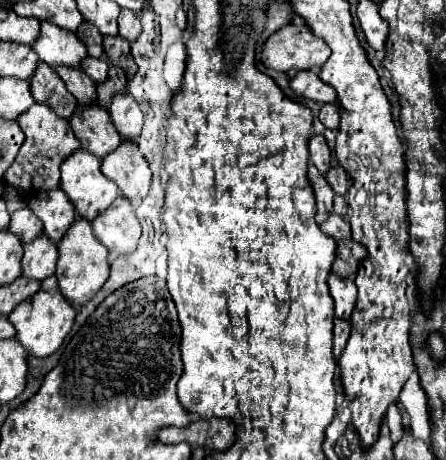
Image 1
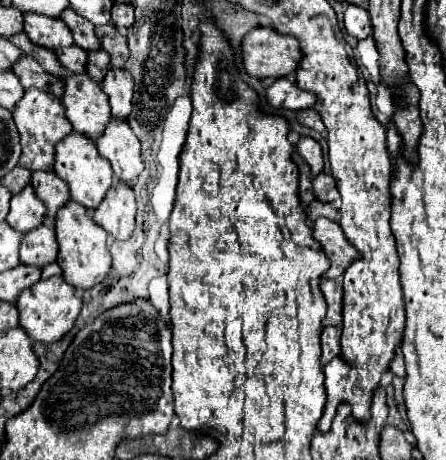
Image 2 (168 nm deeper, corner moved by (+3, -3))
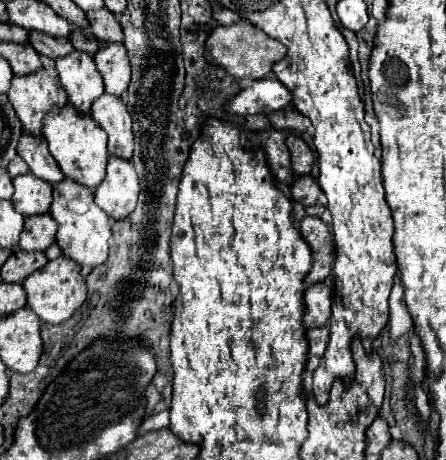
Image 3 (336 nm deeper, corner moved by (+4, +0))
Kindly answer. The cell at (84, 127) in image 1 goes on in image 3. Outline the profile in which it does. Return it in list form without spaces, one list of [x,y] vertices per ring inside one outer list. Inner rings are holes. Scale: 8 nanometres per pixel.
[[[73,51],[71,55],[55,59],[59,81],[65,87],[69,101],[81,113],[89,113],[91,103],[105,91],[101,73],[89,53]]]

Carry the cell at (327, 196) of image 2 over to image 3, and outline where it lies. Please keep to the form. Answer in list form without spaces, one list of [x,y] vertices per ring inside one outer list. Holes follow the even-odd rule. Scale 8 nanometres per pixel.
[[[309,175],[297,177],[291,185],[291,195],[295,201],[299,201],[301,205],[315,205],[317,199],[323,195],[323,191],[319,189],[317,181]]]

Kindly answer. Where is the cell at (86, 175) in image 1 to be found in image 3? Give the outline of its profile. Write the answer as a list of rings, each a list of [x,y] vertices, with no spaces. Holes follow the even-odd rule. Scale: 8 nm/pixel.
[[[67,103],[65,107],[53,109],[45,115],[41,131],[49,143],[49,151],[55,157],[63,175],[67,175],[73,181],[95,191],[95,187],[105,177],[105,167],[107,167],[107,159],[109,159],[105,131],[101,131],[101,127],[97,127],[95,119],[91,119],[91,115],[77,113],[77,109],[71,103]]]

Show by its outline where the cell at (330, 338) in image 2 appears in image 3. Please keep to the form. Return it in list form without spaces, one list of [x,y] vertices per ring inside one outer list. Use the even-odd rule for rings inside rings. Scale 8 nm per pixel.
[[[329,327],[309,329],[305,335],[307,335],[307,339],[309,339],[309,361],[305,363],[305,373],[311,375],[311,373],[317,369],[319,359],[323,357],[323,353],[325,353],[325,349],[327,349]]]

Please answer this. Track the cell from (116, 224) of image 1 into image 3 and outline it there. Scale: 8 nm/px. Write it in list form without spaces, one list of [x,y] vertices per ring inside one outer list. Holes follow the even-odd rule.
[[[109,159],[107,175],[95,191],[95,203],[115,221],[115,219],[125,219],[135,209],[137,195],[139,195],[139,181],[133,163],[131,161],[125,163],[125,159]]]

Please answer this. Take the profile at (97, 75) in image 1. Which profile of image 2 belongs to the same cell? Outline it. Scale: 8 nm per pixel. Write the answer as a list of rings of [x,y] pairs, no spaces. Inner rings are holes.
[[[68,46],[68,48],[60,48],[56,50],[58,60],[64,64],[66,70],[70,72],[86,72],[86,64],[88,64],[88,54],[78,48],[78,46]]]

